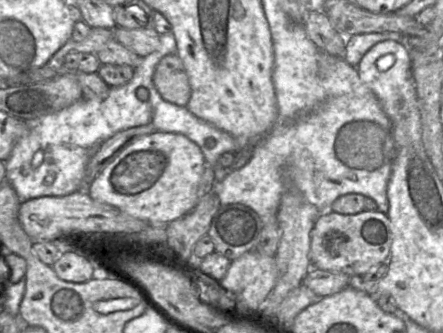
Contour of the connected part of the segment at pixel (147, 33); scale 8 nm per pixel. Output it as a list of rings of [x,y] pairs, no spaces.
[[[117,26],[112,30],[114,40],[142,58],[160,47],[160,35],[154,28],[125,29]]]

